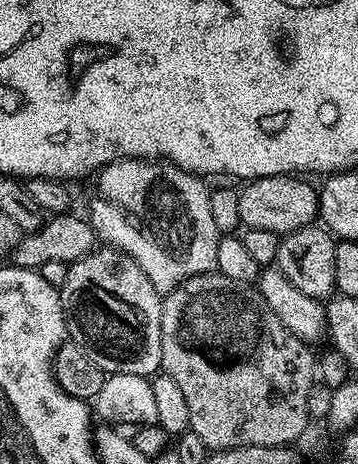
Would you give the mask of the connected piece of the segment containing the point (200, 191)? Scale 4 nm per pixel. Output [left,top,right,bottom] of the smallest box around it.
[88,158,220,292]

